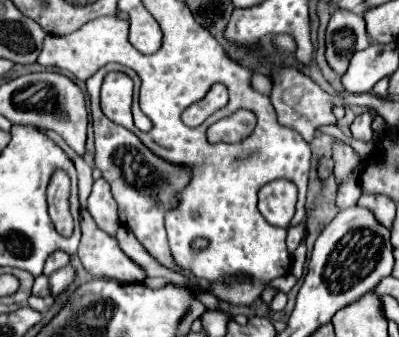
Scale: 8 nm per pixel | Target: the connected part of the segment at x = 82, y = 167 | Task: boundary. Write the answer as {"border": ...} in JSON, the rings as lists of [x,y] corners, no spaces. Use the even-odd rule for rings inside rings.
{"border":[[[46,131],[48,133],[48,137],[50,139],[54,139],[64,151],[66,151],[66,155],[74,161],[74,165],[76,165],[76,171],[78,171],[78,199],[80,199],[80,211],[82,209],[86,209],[86,199],[88,199],[88,195],[90,195],[90,187],[92,187],[92,169],[86,165],[86,161],[74,151],[74,149],[70,149],[68,145],[66,145],[66,141],[58,135],[58,133],[52,133],[52,131]]]}

